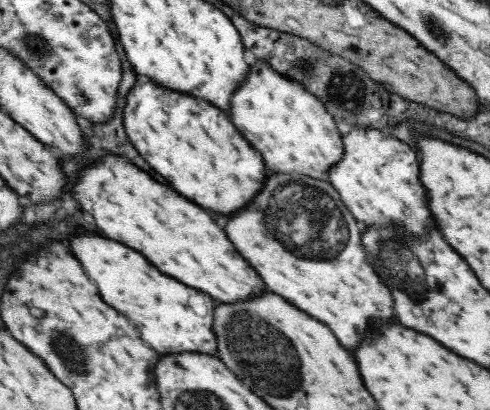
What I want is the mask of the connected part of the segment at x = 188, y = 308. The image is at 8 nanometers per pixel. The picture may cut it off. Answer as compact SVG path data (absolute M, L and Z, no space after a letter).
M95 232L73 234L71 246L77 260L89 268L89 276L97 280L101 296L105 296L113 308L125 312L125 316L129 316L137 328L141 328L141 338L147 340L153 348L163 354L185 350L215 354L215 350L219 350L217 338L213 336L215 300L209 294L189 288L187 284L181 284L179 280L163 274L135 248Z

